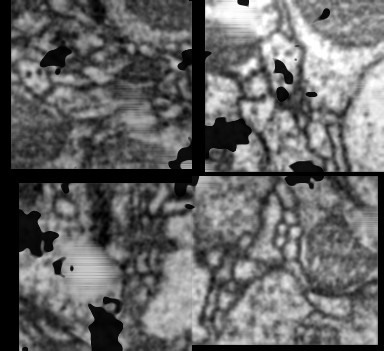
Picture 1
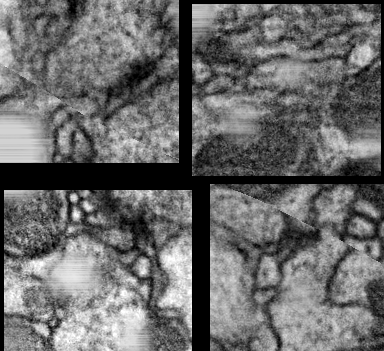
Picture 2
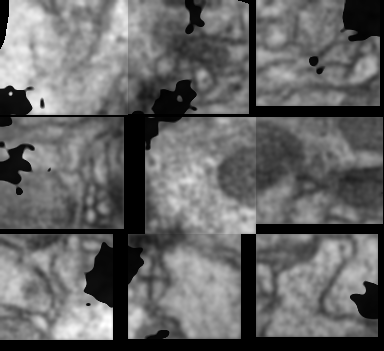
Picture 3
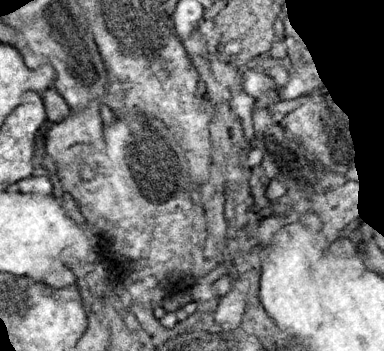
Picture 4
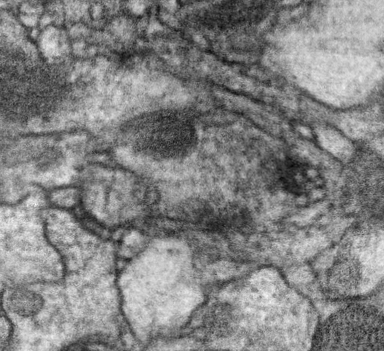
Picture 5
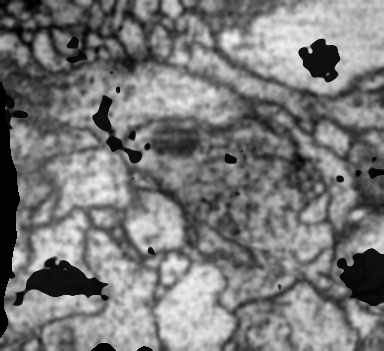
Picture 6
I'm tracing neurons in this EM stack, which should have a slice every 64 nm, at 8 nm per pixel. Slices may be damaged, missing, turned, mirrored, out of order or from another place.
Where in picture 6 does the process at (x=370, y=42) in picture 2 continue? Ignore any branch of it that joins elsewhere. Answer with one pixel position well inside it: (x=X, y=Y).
(x=44, y=50)

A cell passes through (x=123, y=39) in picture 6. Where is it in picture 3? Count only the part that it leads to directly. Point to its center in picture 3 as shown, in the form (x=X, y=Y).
(x=303, y=63)

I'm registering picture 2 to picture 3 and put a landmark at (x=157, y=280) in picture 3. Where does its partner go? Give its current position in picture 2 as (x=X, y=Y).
(x=157, y=281)

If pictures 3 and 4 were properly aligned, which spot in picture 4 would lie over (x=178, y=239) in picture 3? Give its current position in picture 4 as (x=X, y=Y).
(x=100, y=240)

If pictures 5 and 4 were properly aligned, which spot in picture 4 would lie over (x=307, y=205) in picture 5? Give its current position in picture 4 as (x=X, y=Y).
(x=157, y=321)

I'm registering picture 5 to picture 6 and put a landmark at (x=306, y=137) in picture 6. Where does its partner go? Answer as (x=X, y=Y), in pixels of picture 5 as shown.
(x=306, y=143)

